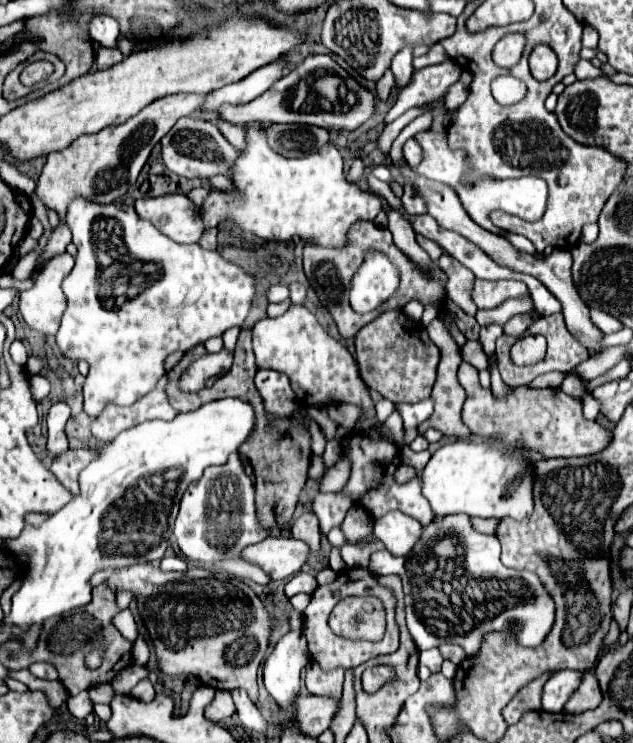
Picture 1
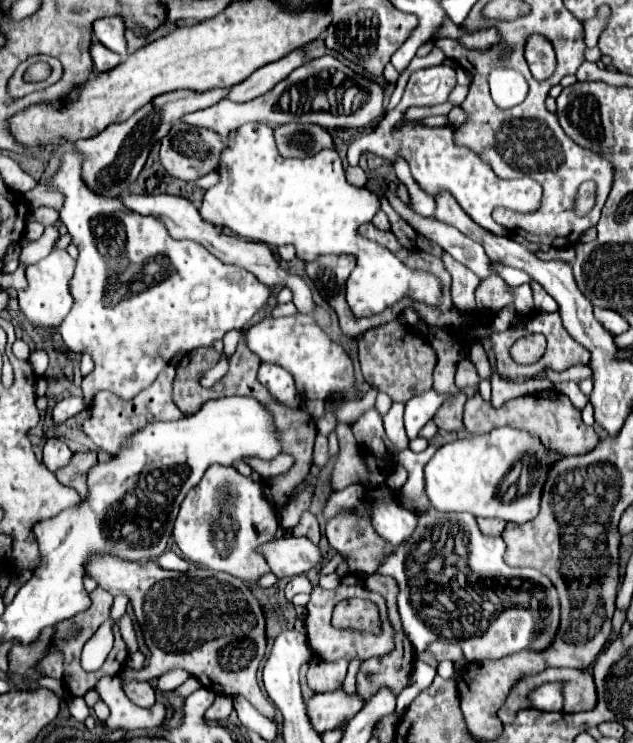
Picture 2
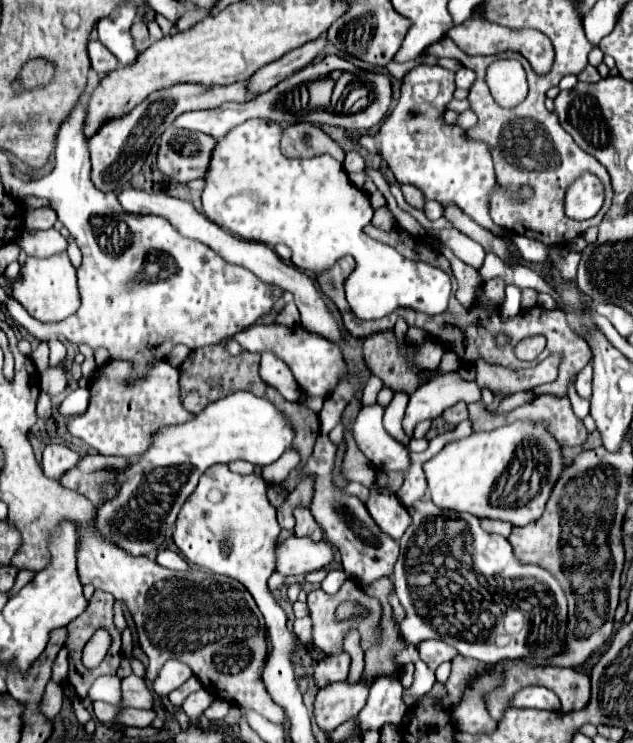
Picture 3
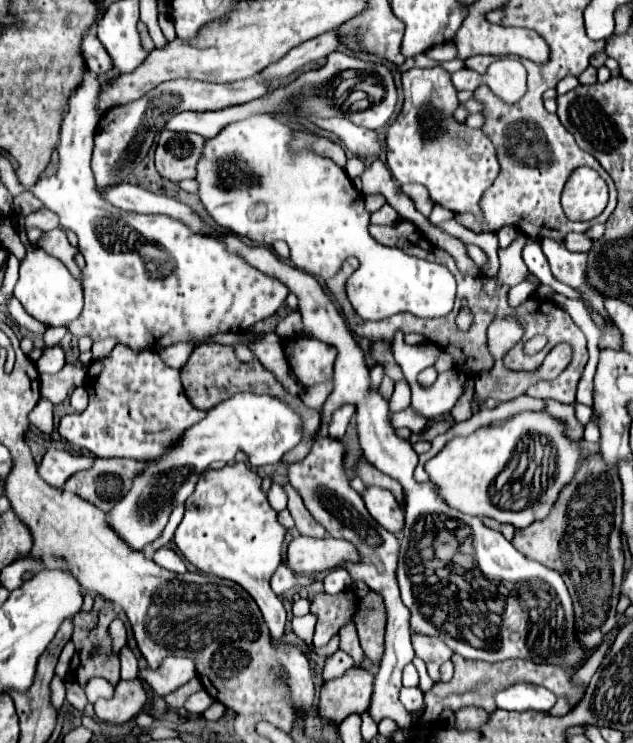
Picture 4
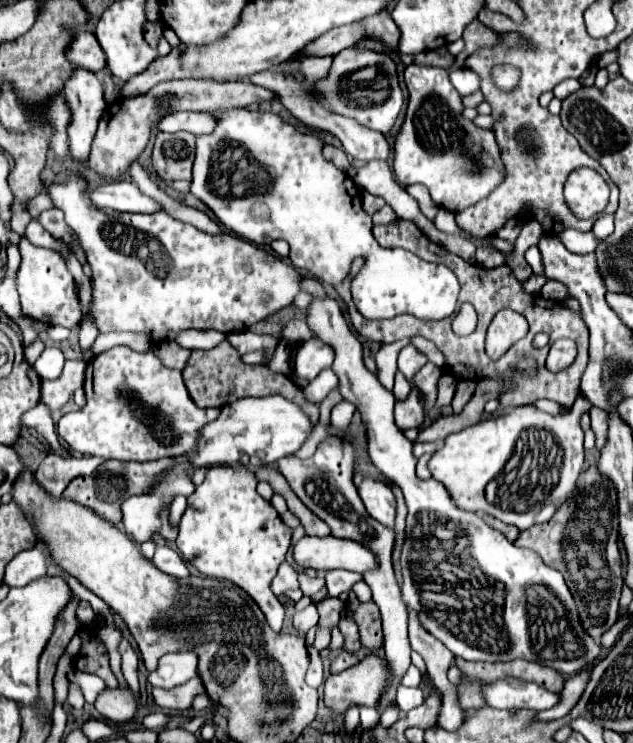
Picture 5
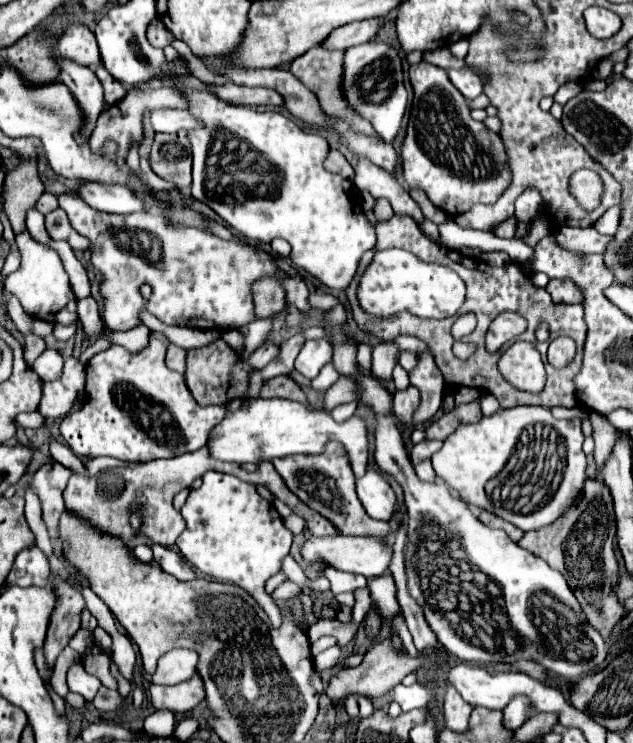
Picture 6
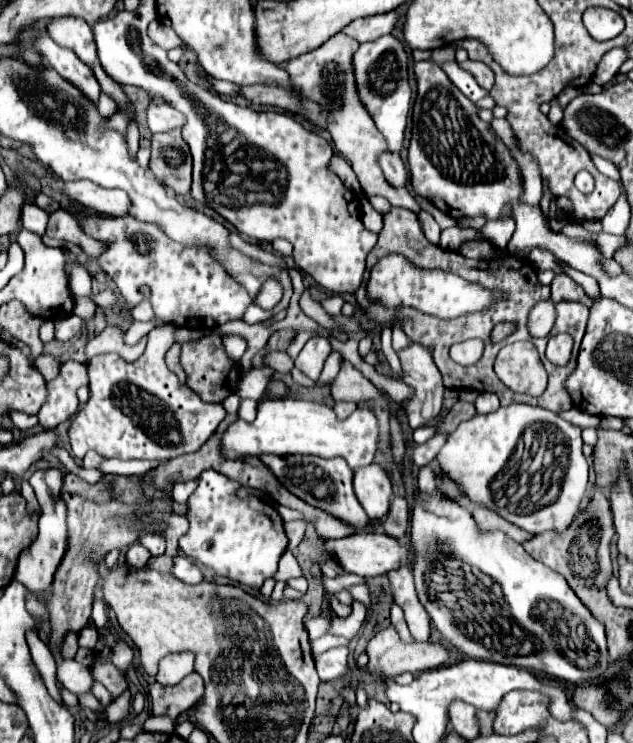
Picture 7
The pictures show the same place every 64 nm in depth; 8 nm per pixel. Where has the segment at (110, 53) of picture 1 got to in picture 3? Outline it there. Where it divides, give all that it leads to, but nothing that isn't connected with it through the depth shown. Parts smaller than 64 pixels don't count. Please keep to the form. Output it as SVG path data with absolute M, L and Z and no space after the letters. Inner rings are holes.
M96 38L88 42L88 56L90 56L92 70L98 74L108 74L118 66L118 60L112 56L112 52L108 52L108 48Z

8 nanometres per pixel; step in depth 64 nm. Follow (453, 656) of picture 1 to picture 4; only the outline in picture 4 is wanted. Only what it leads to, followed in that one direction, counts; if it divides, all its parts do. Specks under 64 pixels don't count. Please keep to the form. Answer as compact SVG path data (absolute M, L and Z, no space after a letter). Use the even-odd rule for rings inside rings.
M412 632L412 646L416 650L416 656L420 656L426 662L428 674L434 682L440 682L440 666L450 660L452 650L438 638L420 636Z

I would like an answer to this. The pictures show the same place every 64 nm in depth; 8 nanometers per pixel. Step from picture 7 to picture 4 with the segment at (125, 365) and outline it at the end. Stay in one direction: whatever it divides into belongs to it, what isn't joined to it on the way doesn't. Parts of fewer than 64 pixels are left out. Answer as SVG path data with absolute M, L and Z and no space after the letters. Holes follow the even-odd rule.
M126 344L116 346L110 356L94 360L86 372L86 392L90 396L88 408L84 412L66 414L60 420L60 436L70 442L74 448L88 452L96 458L132 458L150 462L160 458L168 448L178 444L184 432L200 422L206 410L192 408L190 400L184 394L180 382L180 370L168 368L156 352L132 352Z

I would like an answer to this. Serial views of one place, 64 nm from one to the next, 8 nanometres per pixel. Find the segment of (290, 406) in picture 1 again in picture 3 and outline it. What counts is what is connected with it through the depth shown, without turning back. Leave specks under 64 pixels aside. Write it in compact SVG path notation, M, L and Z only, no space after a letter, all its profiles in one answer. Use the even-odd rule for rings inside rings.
M264 352L262 354L262 380L268 382L270 386L274 386L284 398L296 402L300 398L300 386L296 384L292 372L288 366L284 366L284 360L280 360L278 356L272 356L272 352Z

